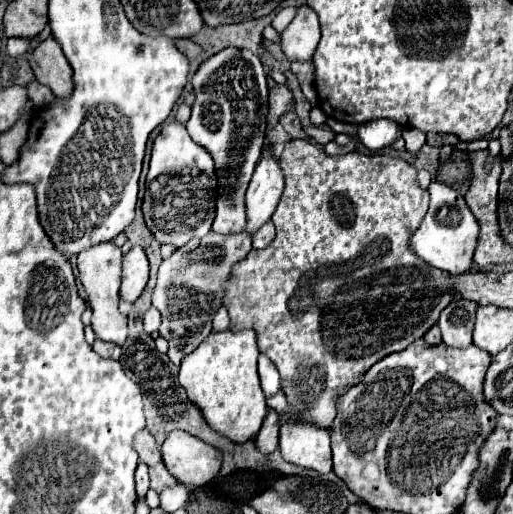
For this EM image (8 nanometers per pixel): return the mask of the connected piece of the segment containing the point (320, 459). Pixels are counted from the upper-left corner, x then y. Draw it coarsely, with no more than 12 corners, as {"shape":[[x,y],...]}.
{"shape":[[289,420],[280,453],[295,466],[331,472],[329,432]]}

